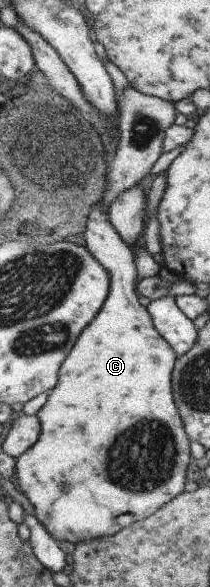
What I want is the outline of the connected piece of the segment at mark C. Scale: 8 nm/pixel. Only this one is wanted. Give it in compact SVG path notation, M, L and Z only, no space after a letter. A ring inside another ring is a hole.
M100 197L96 209L92 209L92 215L90 215L90 221L88 221L88 231L83 237L88 249L92 251L92 255L108 269L112 279L111 293L107 297L107 303L104 304L103 311L84 329L78 343L72 348L72 357L68 357L68 361L64 361L64 369L60 371L60 385L56 387L56 393L50 395L48 403L40 411L39 417L42 425L44 425L44 433L40 435L40 441L35 443L34 447L28 449L22 456L17 457L16 468L19 488L31 502L35 516L44 525L46 531L49 531L50 535L53 535L59 541L68 541L68 543L76 545L82 543L82 541L92 541L92 539L117 534L122 529L134 525L136 521L152 517L164 505L174 501L176 497L185 492L186 482L188 482L186 475L188 475L188 467L190 467L190 461L192 461L193 457L191 454L191 437L188 437L188 432L184 429L184 421L182 421L182 417L178 413L175 389L173 388L173 372L175 371L178 355L176 350L166 341L166 338L162 337L158 329L156 329L149 309L140 303L140 295L136 289L139 277L136 261L134 261L134 252L131 247L128 247L128 243L122 239L122 235L116 231L116 227L112 225L110 209L104 211L102 205L104 205L104 197ZM148 425L150 427L166 427L166 429L172 429L172 431L136 431L136 429L144 429Z

